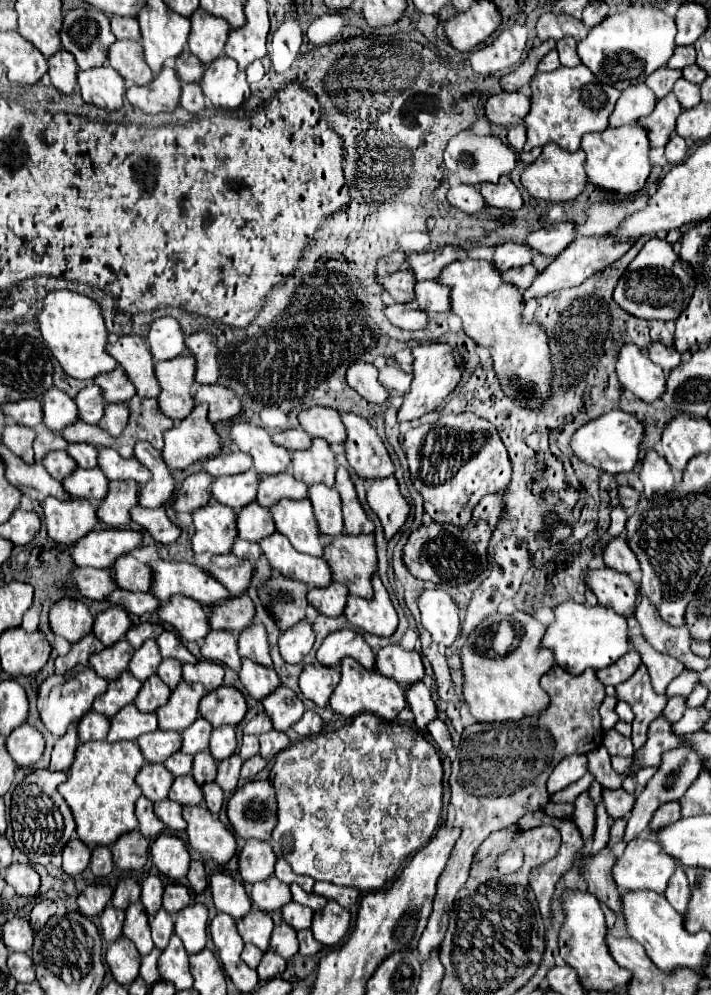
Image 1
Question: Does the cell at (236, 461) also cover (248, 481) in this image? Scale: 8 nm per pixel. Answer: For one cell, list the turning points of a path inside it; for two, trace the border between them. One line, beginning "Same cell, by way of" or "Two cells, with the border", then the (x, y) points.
Two cells, with the border (214, 479), (228, 475), (242, 474), (243, 472), (247, 472), (247, 470), (250, 470), (252, 467), (254, 467)

